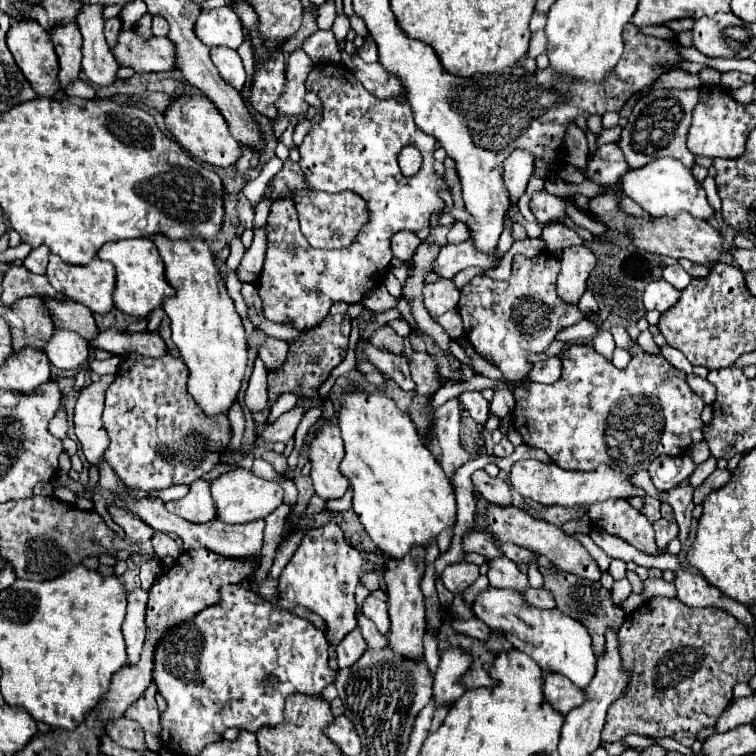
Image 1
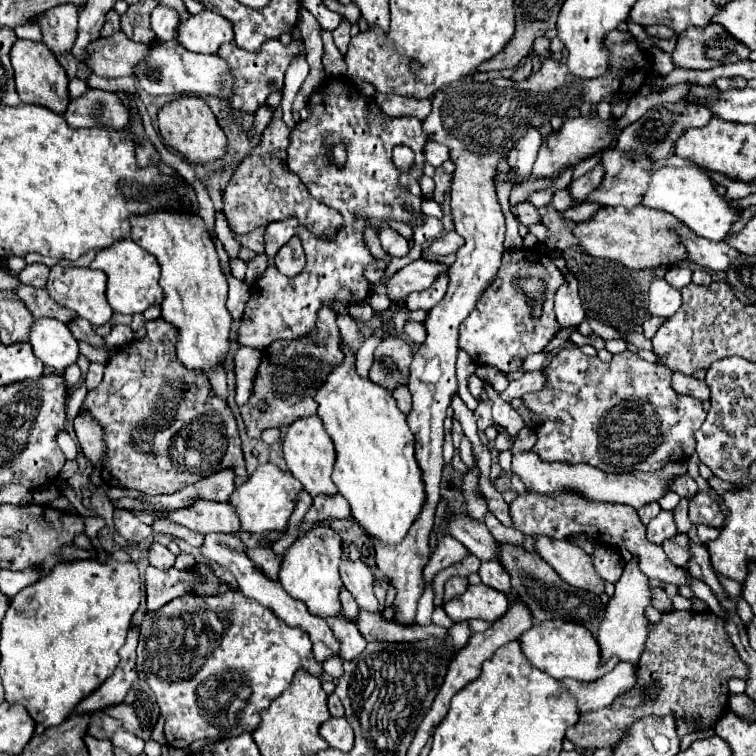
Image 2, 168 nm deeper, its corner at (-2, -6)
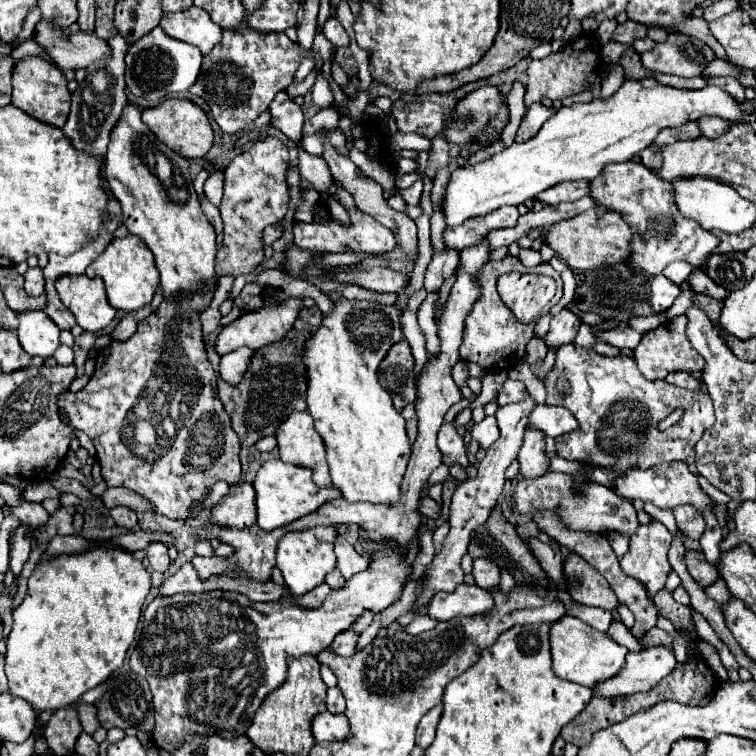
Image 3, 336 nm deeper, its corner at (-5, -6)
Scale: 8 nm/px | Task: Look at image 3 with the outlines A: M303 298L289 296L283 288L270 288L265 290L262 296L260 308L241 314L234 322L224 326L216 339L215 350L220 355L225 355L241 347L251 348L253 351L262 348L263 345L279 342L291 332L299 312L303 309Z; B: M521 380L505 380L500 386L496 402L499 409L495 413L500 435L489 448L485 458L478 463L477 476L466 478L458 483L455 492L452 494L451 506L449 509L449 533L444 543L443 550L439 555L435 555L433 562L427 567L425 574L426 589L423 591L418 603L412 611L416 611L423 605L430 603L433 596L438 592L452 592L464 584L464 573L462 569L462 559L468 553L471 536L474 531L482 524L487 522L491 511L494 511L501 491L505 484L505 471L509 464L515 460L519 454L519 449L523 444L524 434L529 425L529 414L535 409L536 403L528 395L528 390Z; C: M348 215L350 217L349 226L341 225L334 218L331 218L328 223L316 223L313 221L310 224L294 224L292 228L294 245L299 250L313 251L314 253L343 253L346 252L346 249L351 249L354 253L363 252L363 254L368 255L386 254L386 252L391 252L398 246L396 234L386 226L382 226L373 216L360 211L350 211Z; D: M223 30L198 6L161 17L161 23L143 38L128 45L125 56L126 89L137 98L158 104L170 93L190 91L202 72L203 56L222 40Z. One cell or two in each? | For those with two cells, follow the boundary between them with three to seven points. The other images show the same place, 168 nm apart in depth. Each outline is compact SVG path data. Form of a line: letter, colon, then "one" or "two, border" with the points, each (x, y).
A: one
B: two, border (527, 394), (521, 402), (499, 406)
C: one
D: two, border (159, 25), (171, 37), (191, 43), (204, 54)

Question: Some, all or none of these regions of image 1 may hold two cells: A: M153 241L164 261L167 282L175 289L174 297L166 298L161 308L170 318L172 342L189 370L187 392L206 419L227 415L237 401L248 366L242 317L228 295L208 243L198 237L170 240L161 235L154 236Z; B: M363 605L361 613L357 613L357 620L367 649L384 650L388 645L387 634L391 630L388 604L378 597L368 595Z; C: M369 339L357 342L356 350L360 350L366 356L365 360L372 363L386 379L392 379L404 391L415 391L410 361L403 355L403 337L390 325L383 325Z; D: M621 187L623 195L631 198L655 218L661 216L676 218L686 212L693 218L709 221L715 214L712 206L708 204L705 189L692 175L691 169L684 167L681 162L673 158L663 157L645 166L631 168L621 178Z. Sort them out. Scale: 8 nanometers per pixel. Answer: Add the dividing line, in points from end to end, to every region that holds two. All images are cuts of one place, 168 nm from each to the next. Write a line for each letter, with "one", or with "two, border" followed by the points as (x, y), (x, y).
A: one
B: two, border (361, 613), (374, 625), (386, 636)
C: two, border (369, 340), (371, 344), (378, 348), (402, 354)
D: one

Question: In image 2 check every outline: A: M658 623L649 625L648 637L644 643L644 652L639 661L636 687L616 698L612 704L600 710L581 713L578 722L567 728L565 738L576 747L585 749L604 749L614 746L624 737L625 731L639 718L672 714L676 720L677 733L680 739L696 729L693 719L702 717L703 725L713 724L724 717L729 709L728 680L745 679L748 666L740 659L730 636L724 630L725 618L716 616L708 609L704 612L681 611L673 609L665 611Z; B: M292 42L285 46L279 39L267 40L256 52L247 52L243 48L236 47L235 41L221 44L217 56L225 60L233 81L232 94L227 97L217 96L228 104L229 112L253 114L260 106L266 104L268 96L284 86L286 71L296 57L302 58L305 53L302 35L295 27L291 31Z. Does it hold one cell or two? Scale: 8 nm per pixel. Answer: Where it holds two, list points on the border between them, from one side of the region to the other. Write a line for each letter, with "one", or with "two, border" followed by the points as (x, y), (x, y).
A: one
B: one

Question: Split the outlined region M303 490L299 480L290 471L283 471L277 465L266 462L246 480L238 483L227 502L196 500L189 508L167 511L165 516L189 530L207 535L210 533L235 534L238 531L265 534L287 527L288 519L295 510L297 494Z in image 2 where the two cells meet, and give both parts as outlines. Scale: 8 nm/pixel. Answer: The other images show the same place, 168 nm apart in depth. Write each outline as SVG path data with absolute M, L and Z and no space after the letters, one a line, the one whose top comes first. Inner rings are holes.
M270 462L260 464L251 476L238 483L229 497L229 503L233 504L240 518L240 531L265 534L287 527L288 519L295 510L297 494L301 490L303 486L290 471L283 471Z
M196 500L189 508L167 511L164 515L170 518L170 521L203 535L235 534L241 527L240 518L229 501Z

